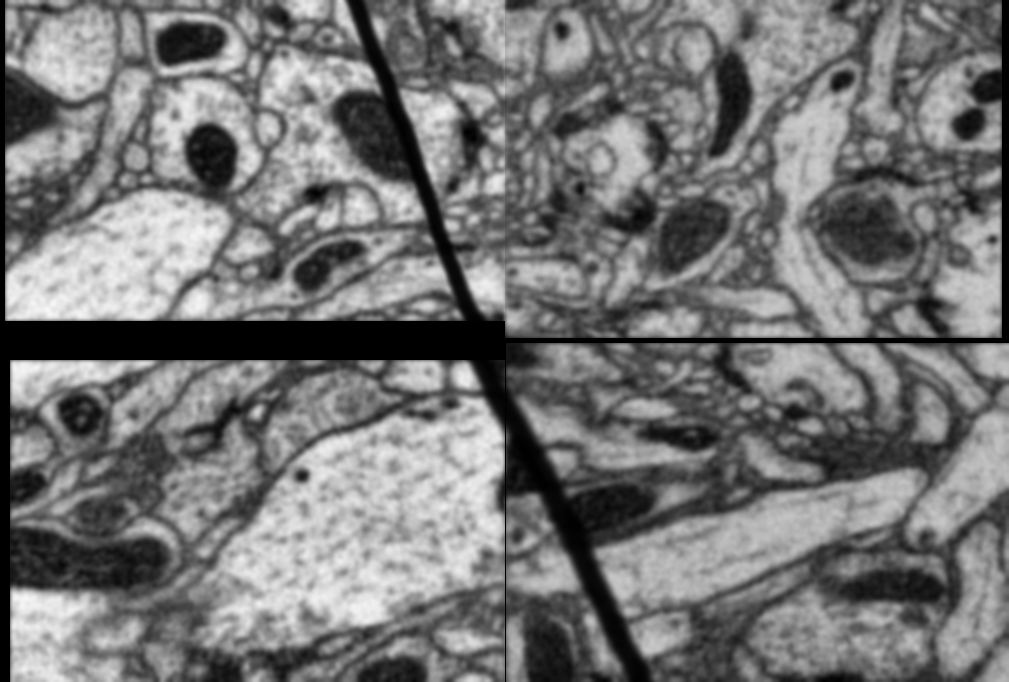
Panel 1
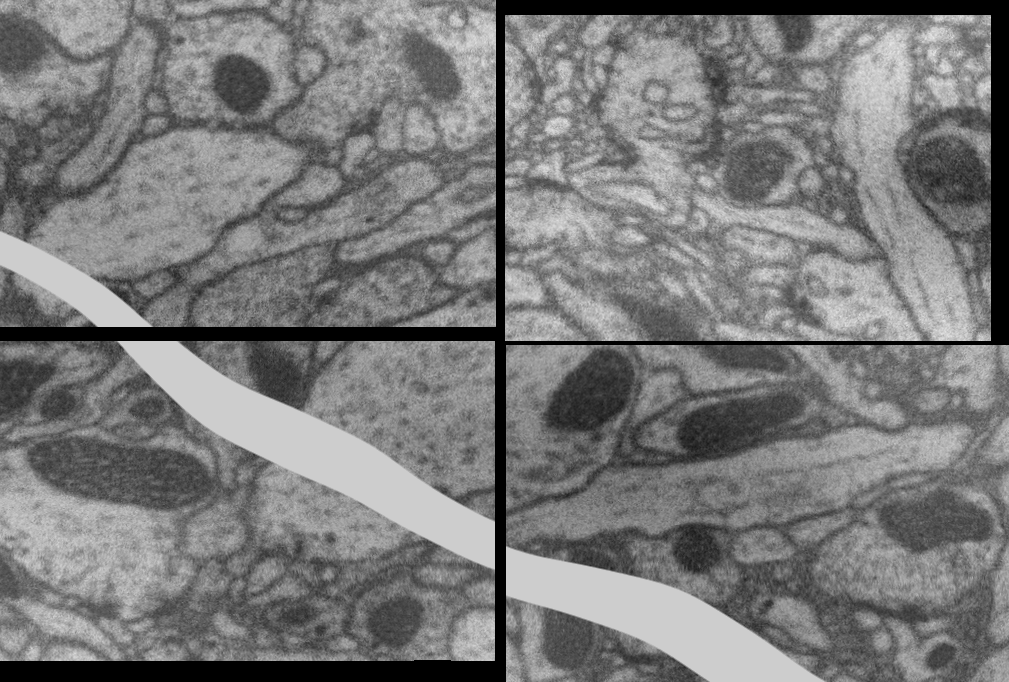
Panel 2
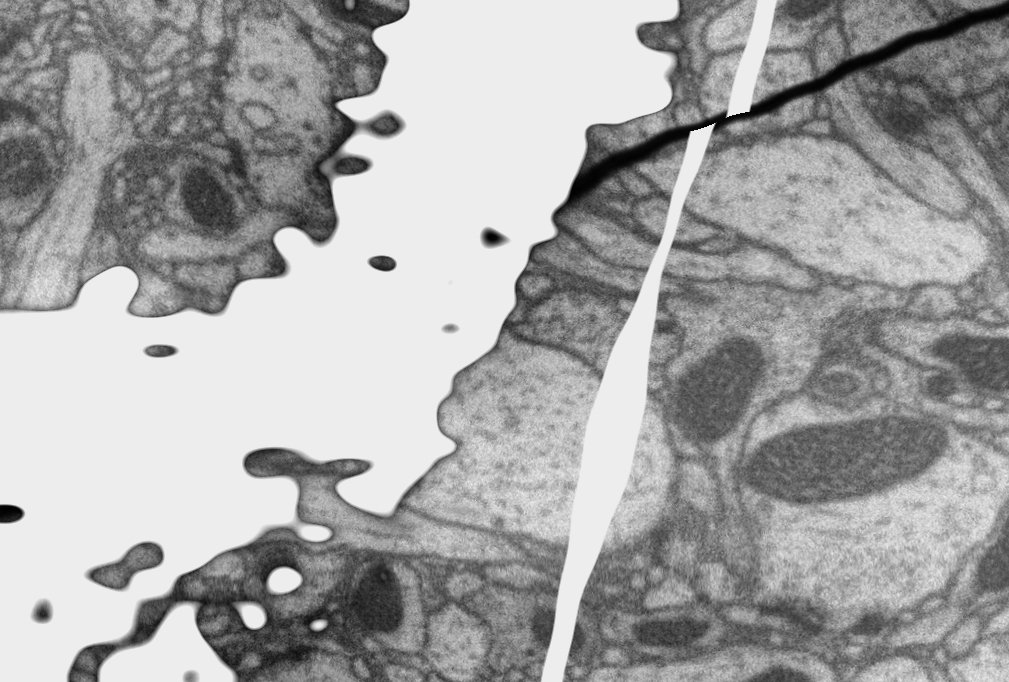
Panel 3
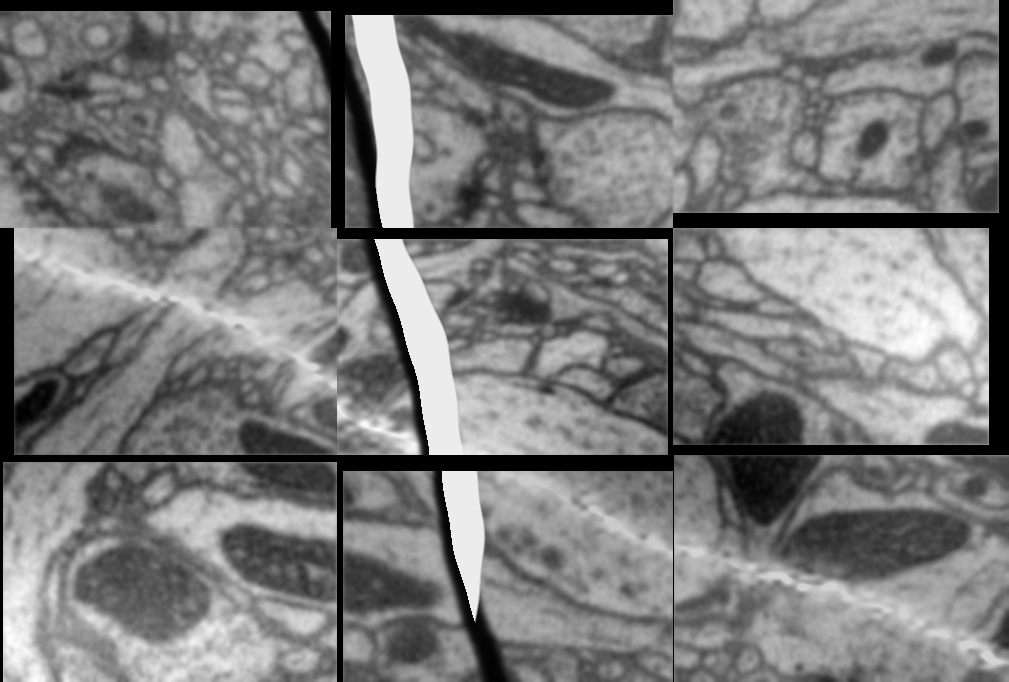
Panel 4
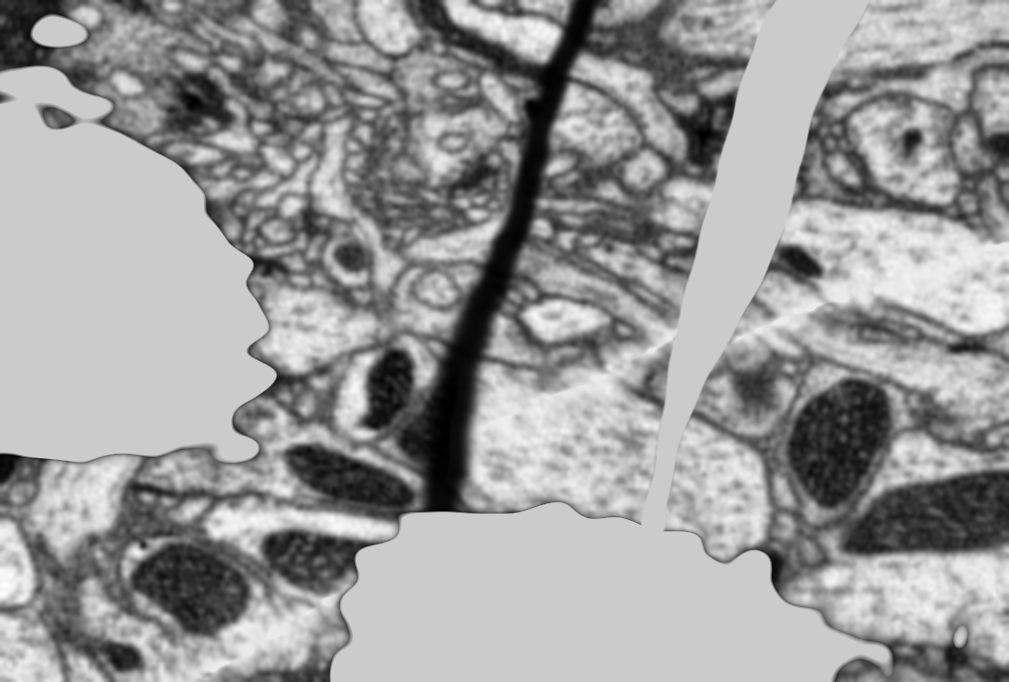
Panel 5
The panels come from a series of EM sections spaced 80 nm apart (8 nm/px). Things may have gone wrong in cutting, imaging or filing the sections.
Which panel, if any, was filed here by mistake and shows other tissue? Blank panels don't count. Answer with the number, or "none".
none

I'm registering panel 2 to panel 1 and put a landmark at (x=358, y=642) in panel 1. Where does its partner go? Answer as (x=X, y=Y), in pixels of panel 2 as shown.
(x=359, y=575)

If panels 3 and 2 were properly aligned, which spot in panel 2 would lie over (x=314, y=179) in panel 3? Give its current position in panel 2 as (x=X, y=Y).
(x=639, y=155)

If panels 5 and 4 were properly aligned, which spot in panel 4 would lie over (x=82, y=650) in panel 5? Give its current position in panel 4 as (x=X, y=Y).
(x=25, y=652)

